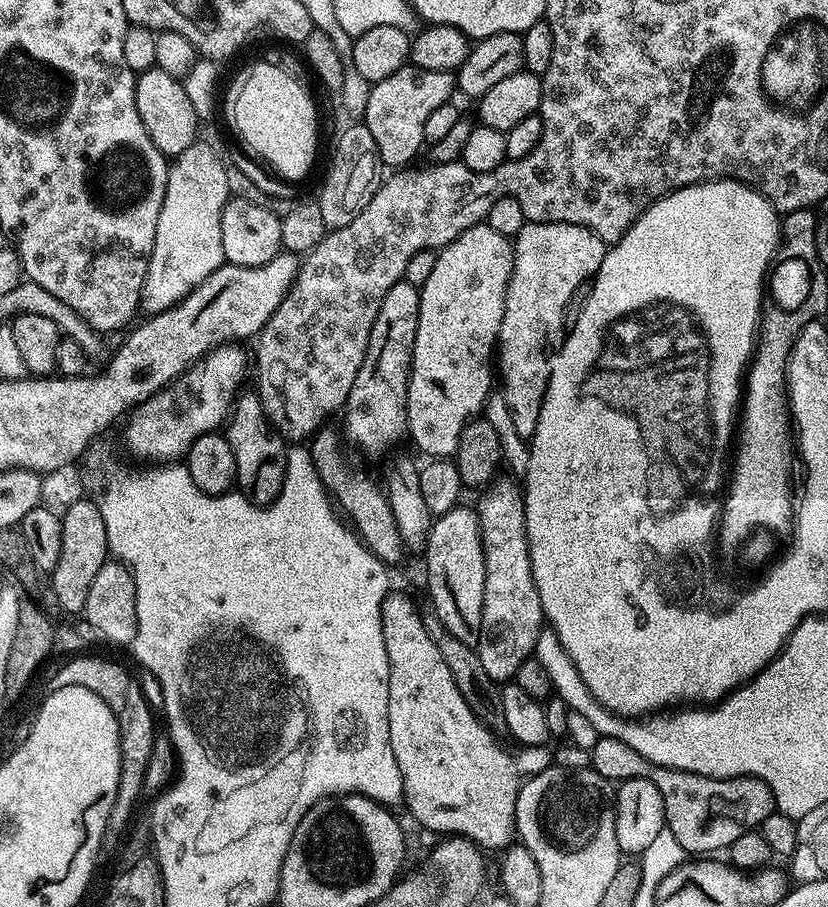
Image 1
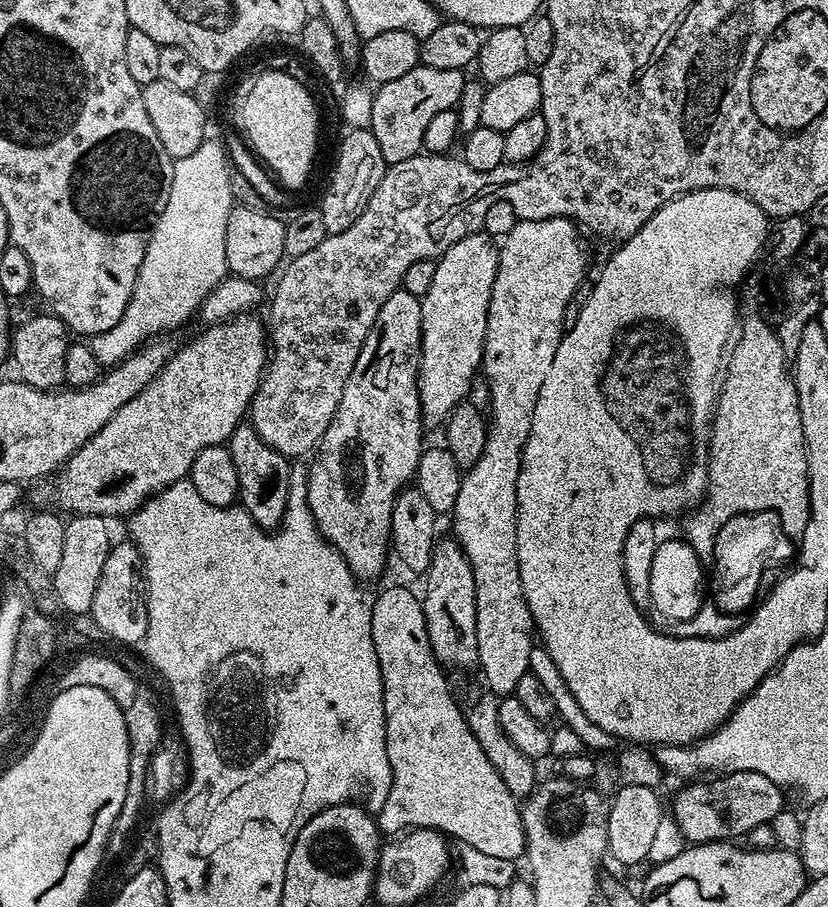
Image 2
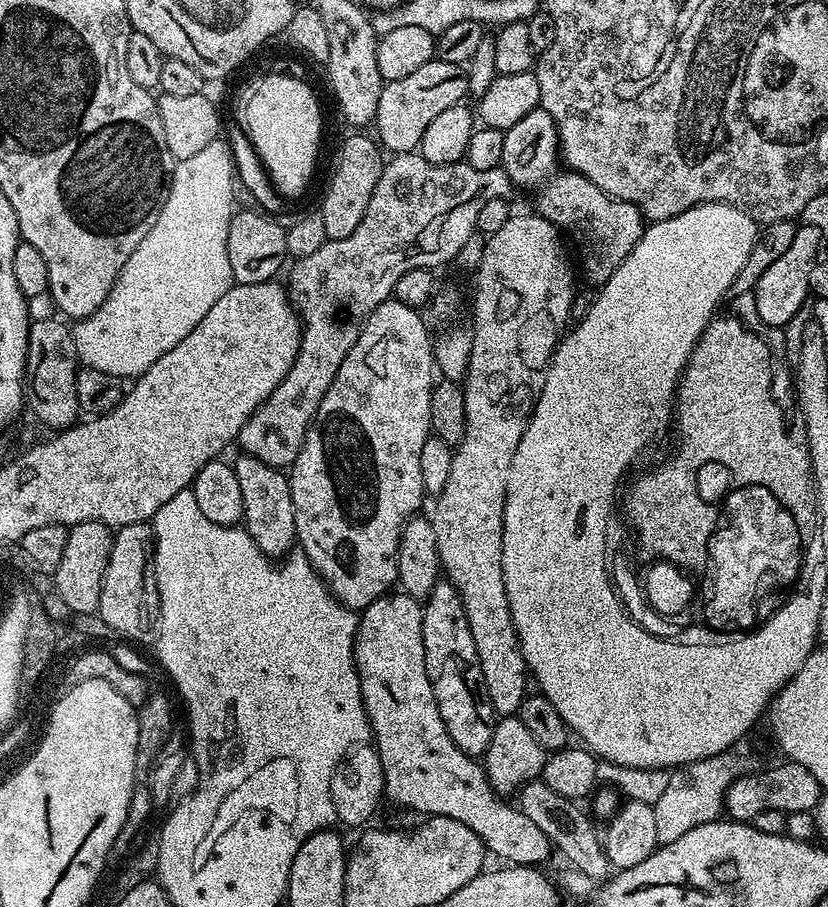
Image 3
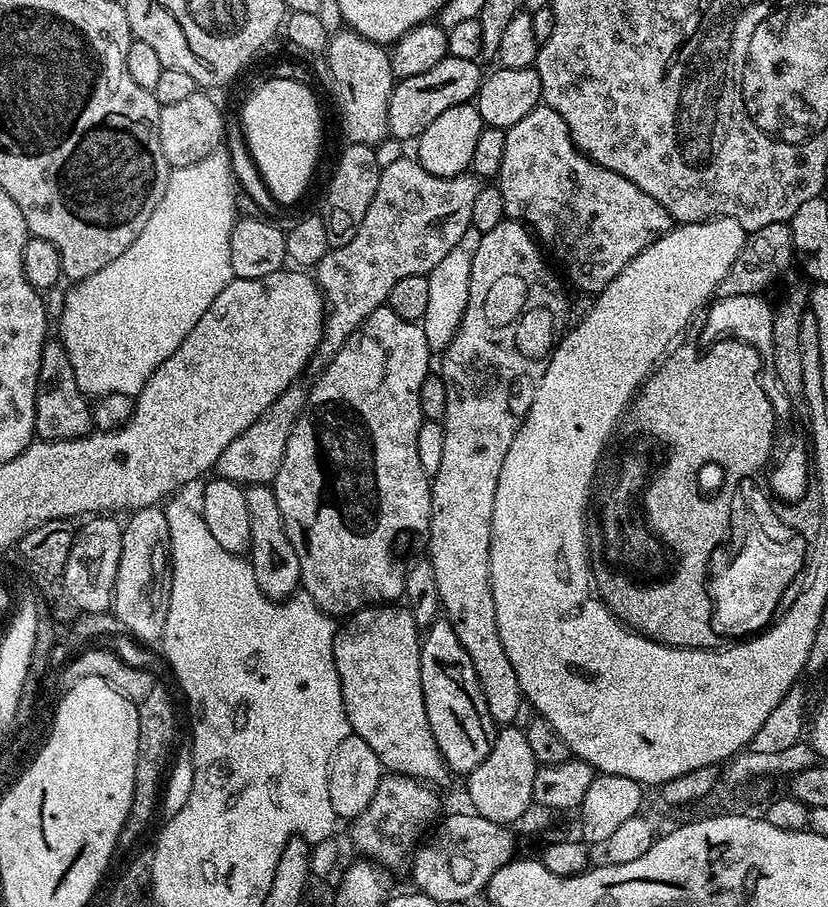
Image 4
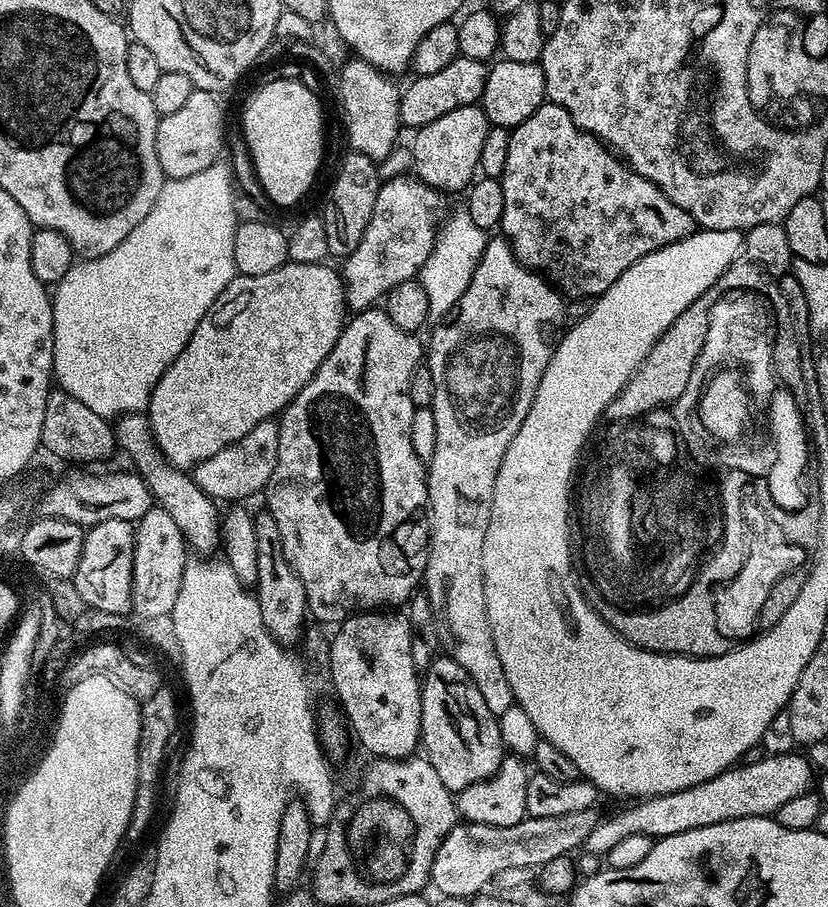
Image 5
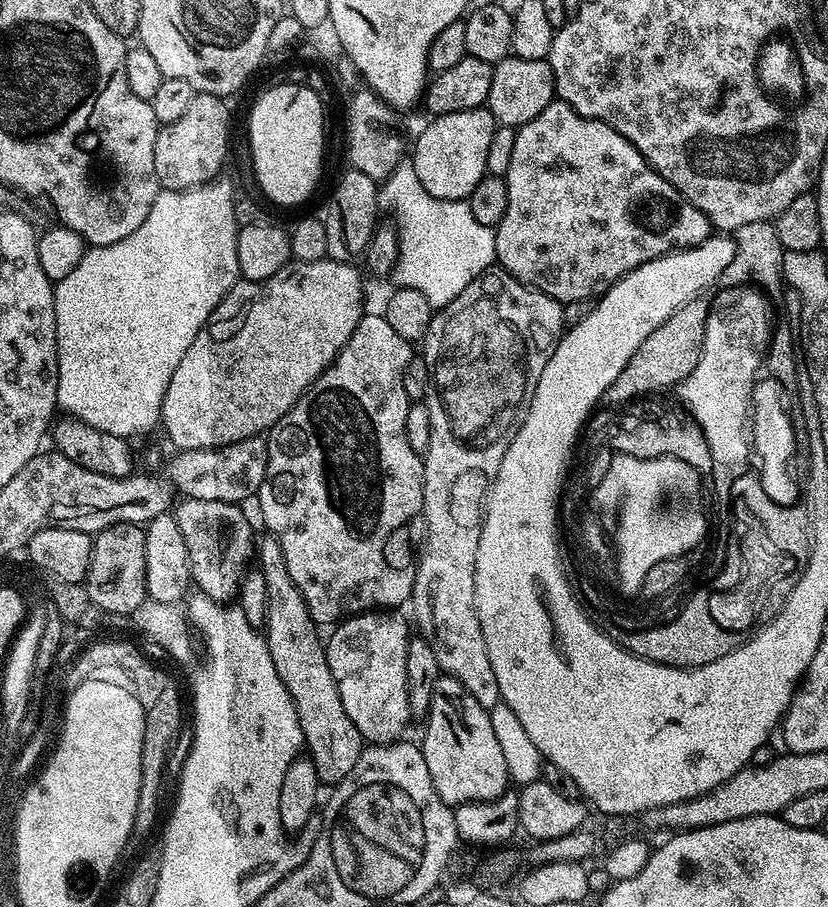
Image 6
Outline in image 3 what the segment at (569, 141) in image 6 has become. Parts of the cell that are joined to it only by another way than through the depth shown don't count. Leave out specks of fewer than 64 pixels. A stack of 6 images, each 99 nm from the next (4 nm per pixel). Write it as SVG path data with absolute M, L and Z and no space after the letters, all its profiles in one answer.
M544 108L530 110L526 118L514 122L504 133L502 167L513 185L536 188L535 215L546 218L569 241L572 239L576 243L576 252L580 255L579 271L581 268L585 278L595 286L602 286L611 278L642 238L646 221L634 205L615 200L577 172L560 172L562 157L558 130L554 118L550 118Z

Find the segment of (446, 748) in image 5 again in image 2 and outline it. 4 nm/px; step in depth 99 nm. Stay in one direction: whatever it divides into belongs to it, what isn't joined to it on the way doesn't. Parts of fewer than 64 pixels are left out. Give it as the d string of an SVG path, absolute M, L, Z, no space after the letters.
M437 539L432 561L426 573L428 581L422 591L426 630L436 661L445 669L468 668L479 665L478 618L476 617L476 591L474 574L466 554L455 539Z

